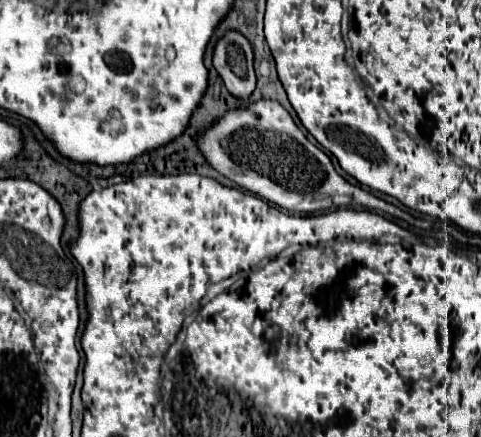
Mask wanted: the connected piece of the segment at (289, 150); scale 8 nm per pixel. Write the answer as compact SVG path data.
M250 101L244 107L226 113L224 119L214 123L200 139L200 149L216 171L230 177L242 189L292 213L316 213L358 205L368 211L382 211L402 219L412 227L420 227L420 219L414 219L396 205L374 197L338 175L330 157L306 139L278 101Z

